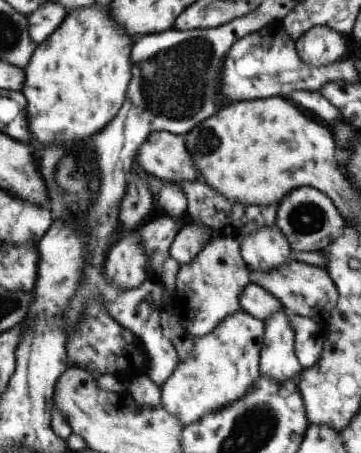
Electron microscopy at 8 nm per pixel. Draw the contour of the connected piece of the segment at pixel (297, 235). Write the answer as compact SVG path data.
M304 186L298 190L290 190L286 198L280 200L276 226L282 231L282 235L288 239L290 248L298 252L314 252L324 250L324 247L334 242L334 239L342 235L345 220L334 205L334 201L326 196L324 192Z

